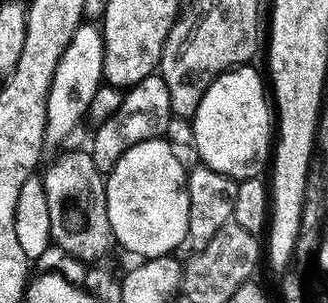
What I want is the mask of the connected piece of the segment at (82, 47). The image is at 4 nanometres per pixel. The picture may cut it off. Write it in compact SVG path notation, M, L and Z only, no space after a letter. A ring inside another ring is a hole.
M82 22L58 59L46 97L46 131L44 140L51 146L61 142L86 116L93 95L102 84L103 36L102 30L92 22Z

